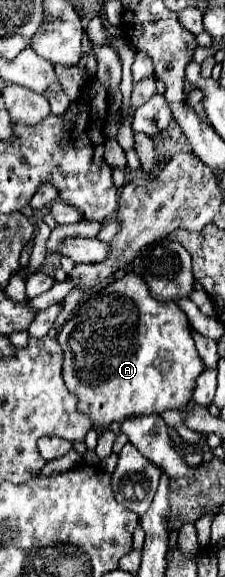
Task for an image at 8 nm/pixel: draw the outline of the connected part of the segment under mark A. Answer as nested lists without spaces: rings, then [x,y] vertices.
[[[134,273],[124,275],[118,281],[108,283],[100,291],[92,293],[58,331],[58,343],[64,351],[64,381],[72,395],[78,397],[78,411],[92,419],[96,431],[106,431],[110,423],[124,421],[136,415],[160,415],[168,409],[184,409],[192,399],[194,381],[204,371],[198,357],[192,329],[182,313],[174,305],[162,305],[150,295],[148,285]]]

